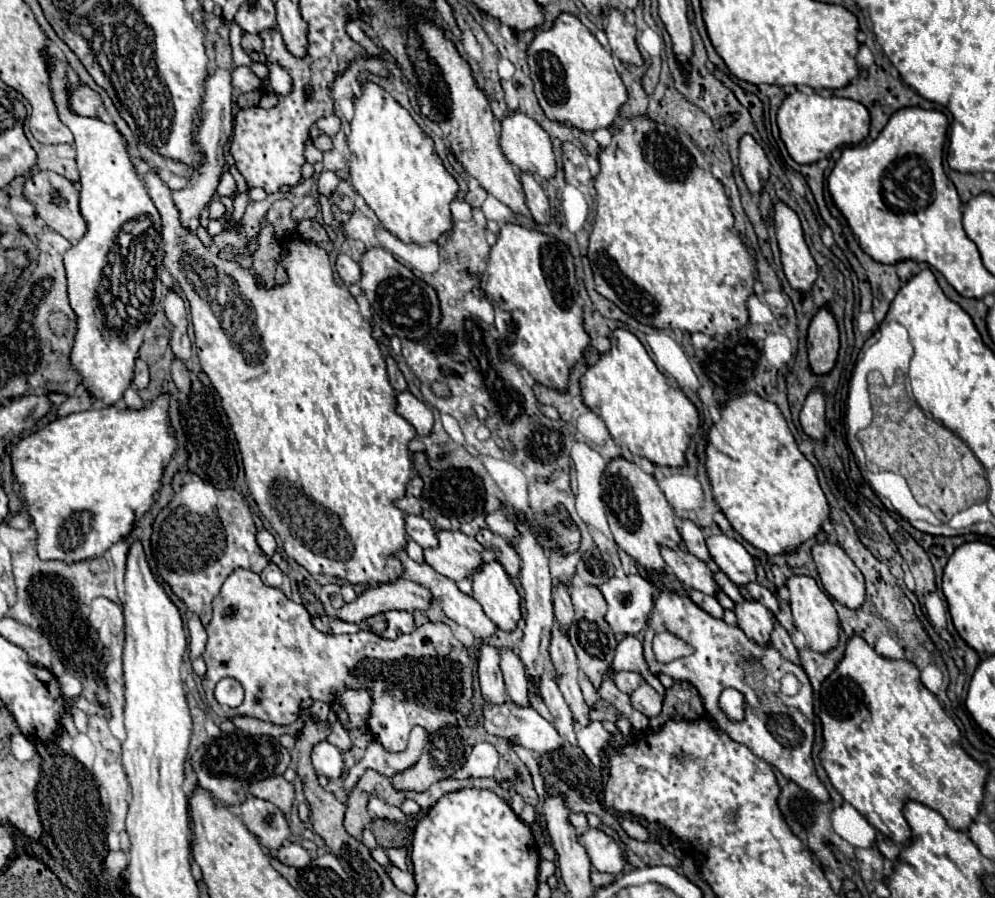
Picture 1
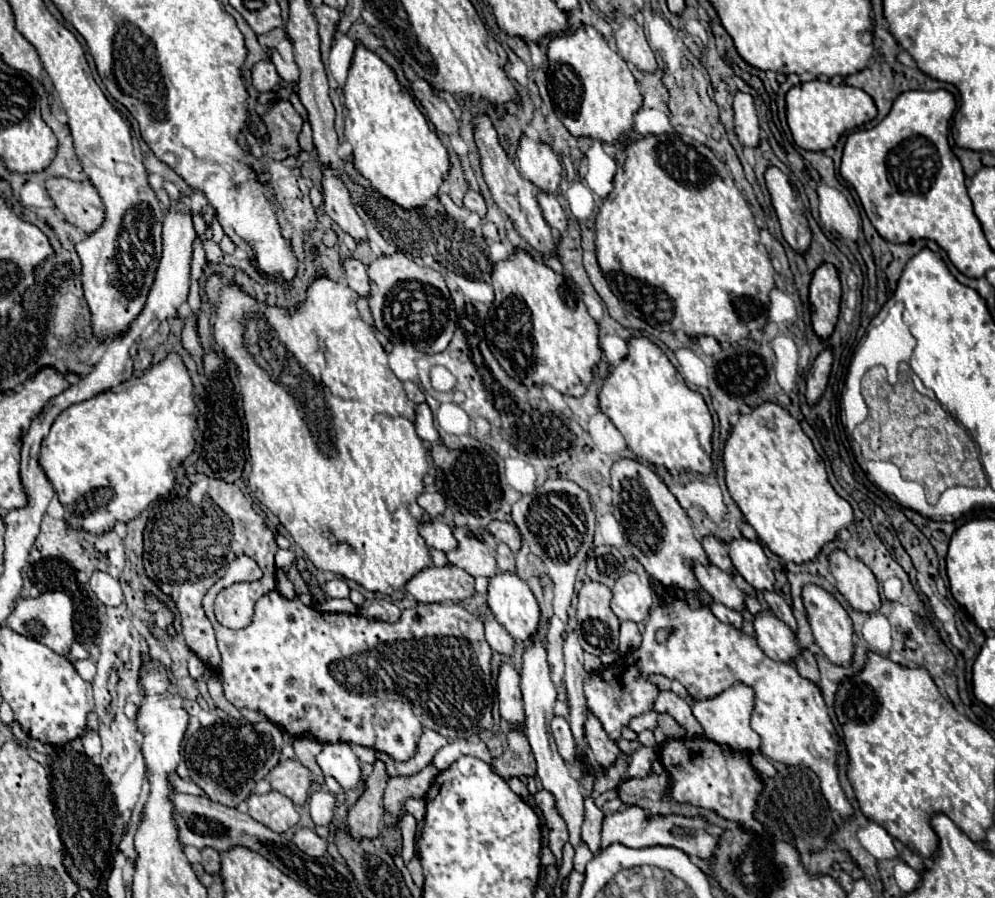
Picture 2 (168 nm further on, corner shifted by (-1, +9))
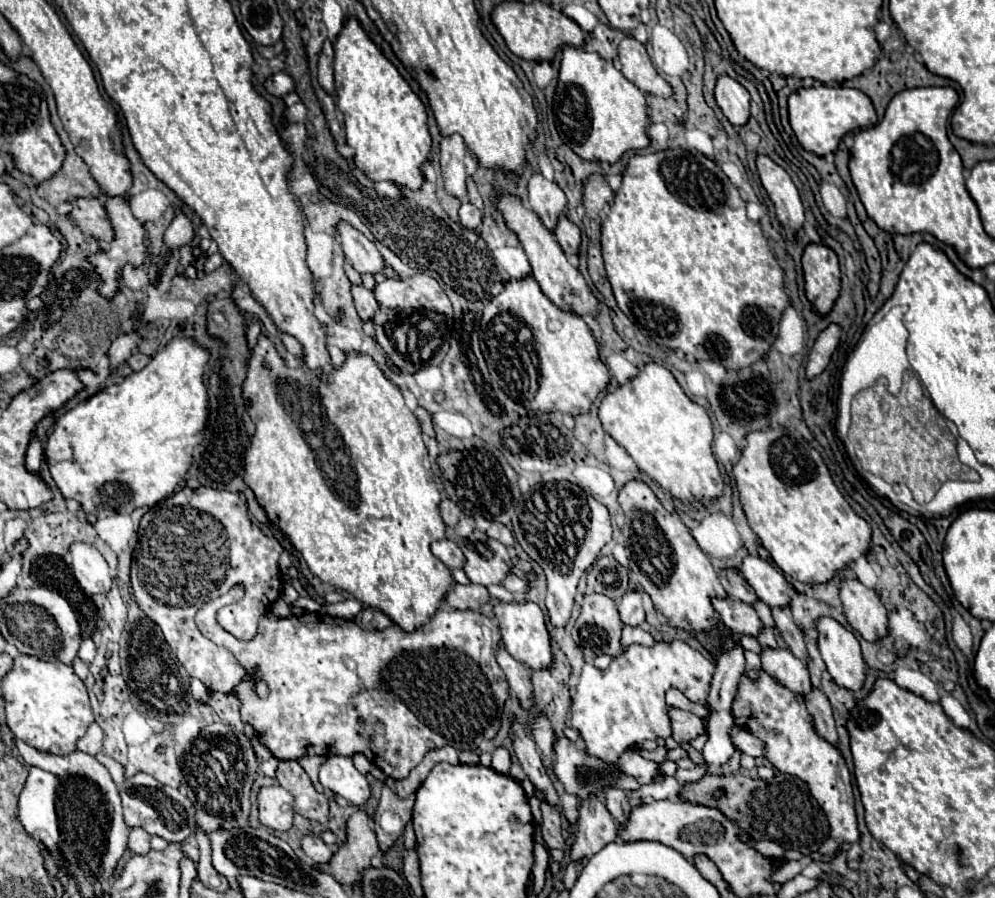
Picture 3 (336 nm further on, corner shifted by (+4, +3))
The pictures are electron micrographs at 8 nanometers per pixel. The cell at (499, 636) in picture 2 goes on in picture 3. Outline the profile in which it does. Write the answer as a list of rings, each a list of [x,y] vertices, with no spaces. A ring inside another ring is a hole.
[[[503,645],[499,647],[497,651],[497,663],[499,667],[503,669],[507,681],[509,681],[509,687],[511,687],[511,693],[515,693],[519,699],[521,699],[521,705],[525,709],[531,709],[533,701],[531,701],[531,683],[529,683],[529,667],[525,667],[523,663],[519,663],[517,659],[513,659],[505,649]]]

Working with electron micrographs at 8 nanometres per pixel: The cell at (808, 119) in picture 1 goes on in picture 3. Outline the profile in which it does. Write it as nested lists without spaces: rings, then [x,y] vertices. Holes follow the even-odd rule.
[[[815,85],[809,89],[797,89],[789,95],[789,123],[799,145],[805,151],[823,157],[827,153],[833,153],[843,135],[847,135],[849,131],[875,125],[877,113],[869,97],[857,89]]]

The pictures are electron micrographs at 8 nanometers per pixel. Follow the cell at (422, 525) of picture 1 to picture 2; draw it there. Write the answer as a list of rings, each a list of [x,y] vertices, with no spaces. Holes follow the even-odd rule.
[[[438,519],[430,521],[430,523],[422,523],[420,525],[420,535],[424,537],[428,547],[440,549],[444,553],[454,551],[458,547],[458,541],[452,535],[452,529],[446,523],[440,523]]]

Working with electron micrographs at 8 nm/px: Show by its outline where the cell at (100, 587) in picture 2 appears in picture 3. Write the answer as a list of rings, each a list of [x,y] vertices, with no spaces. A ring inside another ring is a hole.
[[[75,543],[71,545],[71,557],[73,557],[73,575],[87,595],[109,593],[111,589],[109,567],[95,547],[87,543]]]

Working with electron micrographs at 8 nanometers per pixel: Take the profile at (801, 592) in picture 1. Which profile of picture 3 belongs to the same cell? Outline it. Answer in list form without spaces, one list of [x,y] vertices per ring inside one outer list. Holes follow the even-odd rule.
[[[833,617],[817,619],[817,647],[837,685],[861,689],[865,681],[865,663],[857,637]]]

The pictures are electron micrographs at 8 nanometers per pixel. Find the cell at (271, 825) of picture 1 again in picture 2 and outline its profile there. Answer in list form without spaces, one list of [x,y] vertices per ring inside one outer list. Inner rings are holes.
[[[270,791],[264,795],[250,795],[248,813],[262,825],[270,827],[272,831],[284,833],[298,823],[298,811],[290,797],[282,795],[280,791]]]

